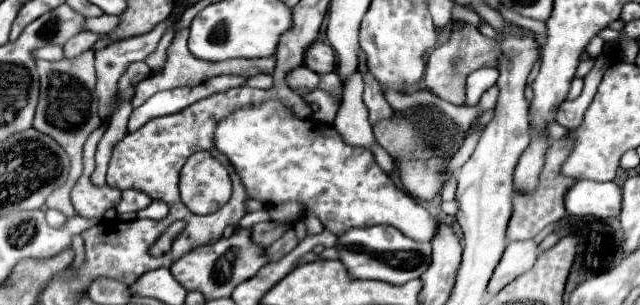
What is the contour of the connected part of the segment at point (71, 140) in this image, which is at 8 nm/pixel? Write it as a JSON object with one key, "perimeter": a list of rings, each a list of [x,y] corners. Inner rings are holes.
{"perimeter":[[[87,50],[75,58],[63,58],[59,62],[49,62],[49,60],[37,60],[39,68],[39,78],[41,78],[41,94],[39,94],[39,104],[33,120],[33,128],[51,136],[69,156],[71,160],[71,172],[69,180],[51,192],[47,198],[47,206],[63,212],[65,216],[77,214],[73,204],[71,204],[71,188],[83,174],[83,144],[89,138],[89,134],[103,124],[99,116],[99,98],[95,92],[97,84],[97,72],[93,66],[93,50]]]}

